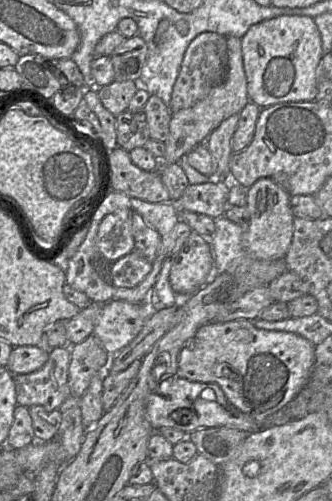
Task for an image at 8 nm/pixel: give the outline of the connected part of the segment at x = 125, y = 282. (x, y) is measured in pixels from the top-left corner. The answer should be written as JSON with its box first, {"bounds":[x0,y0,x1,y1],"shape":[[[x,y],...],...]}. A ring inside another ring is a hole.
{"bounds":[111,251,152,288],"shape":[[[131,251],[111,265],[111,283],[119,288],[133,288],[143,281],[152,269],[139,252]]]}

